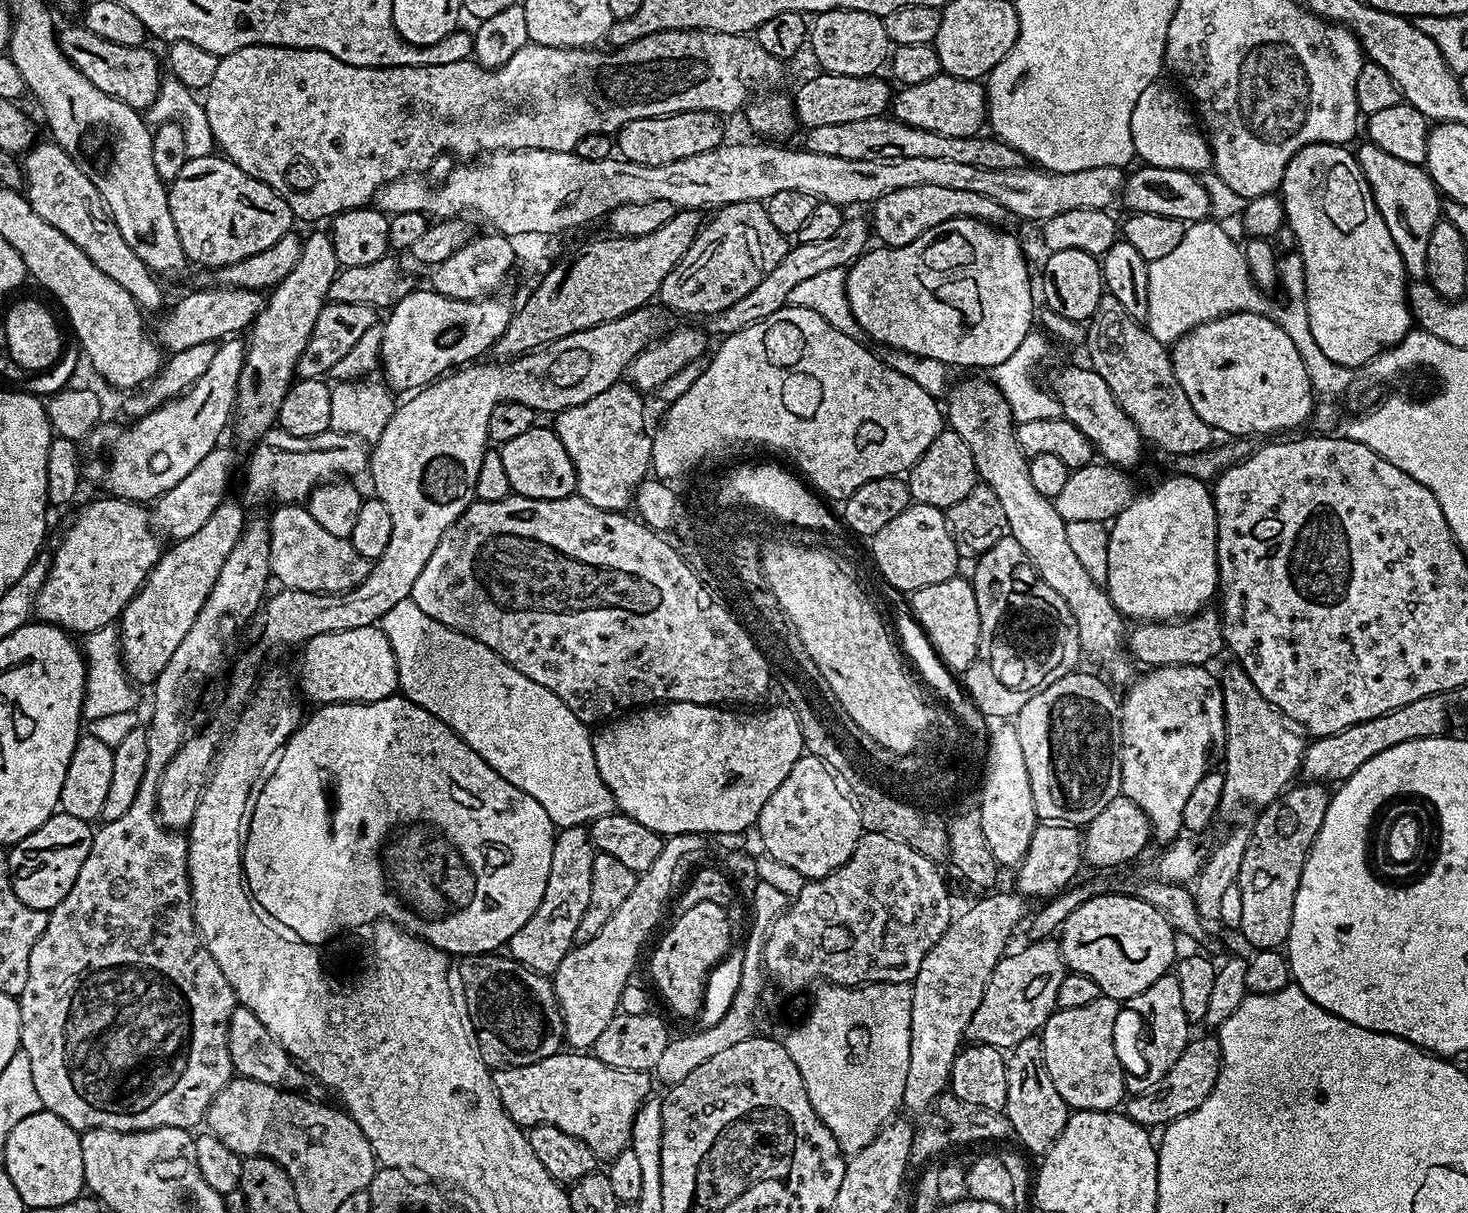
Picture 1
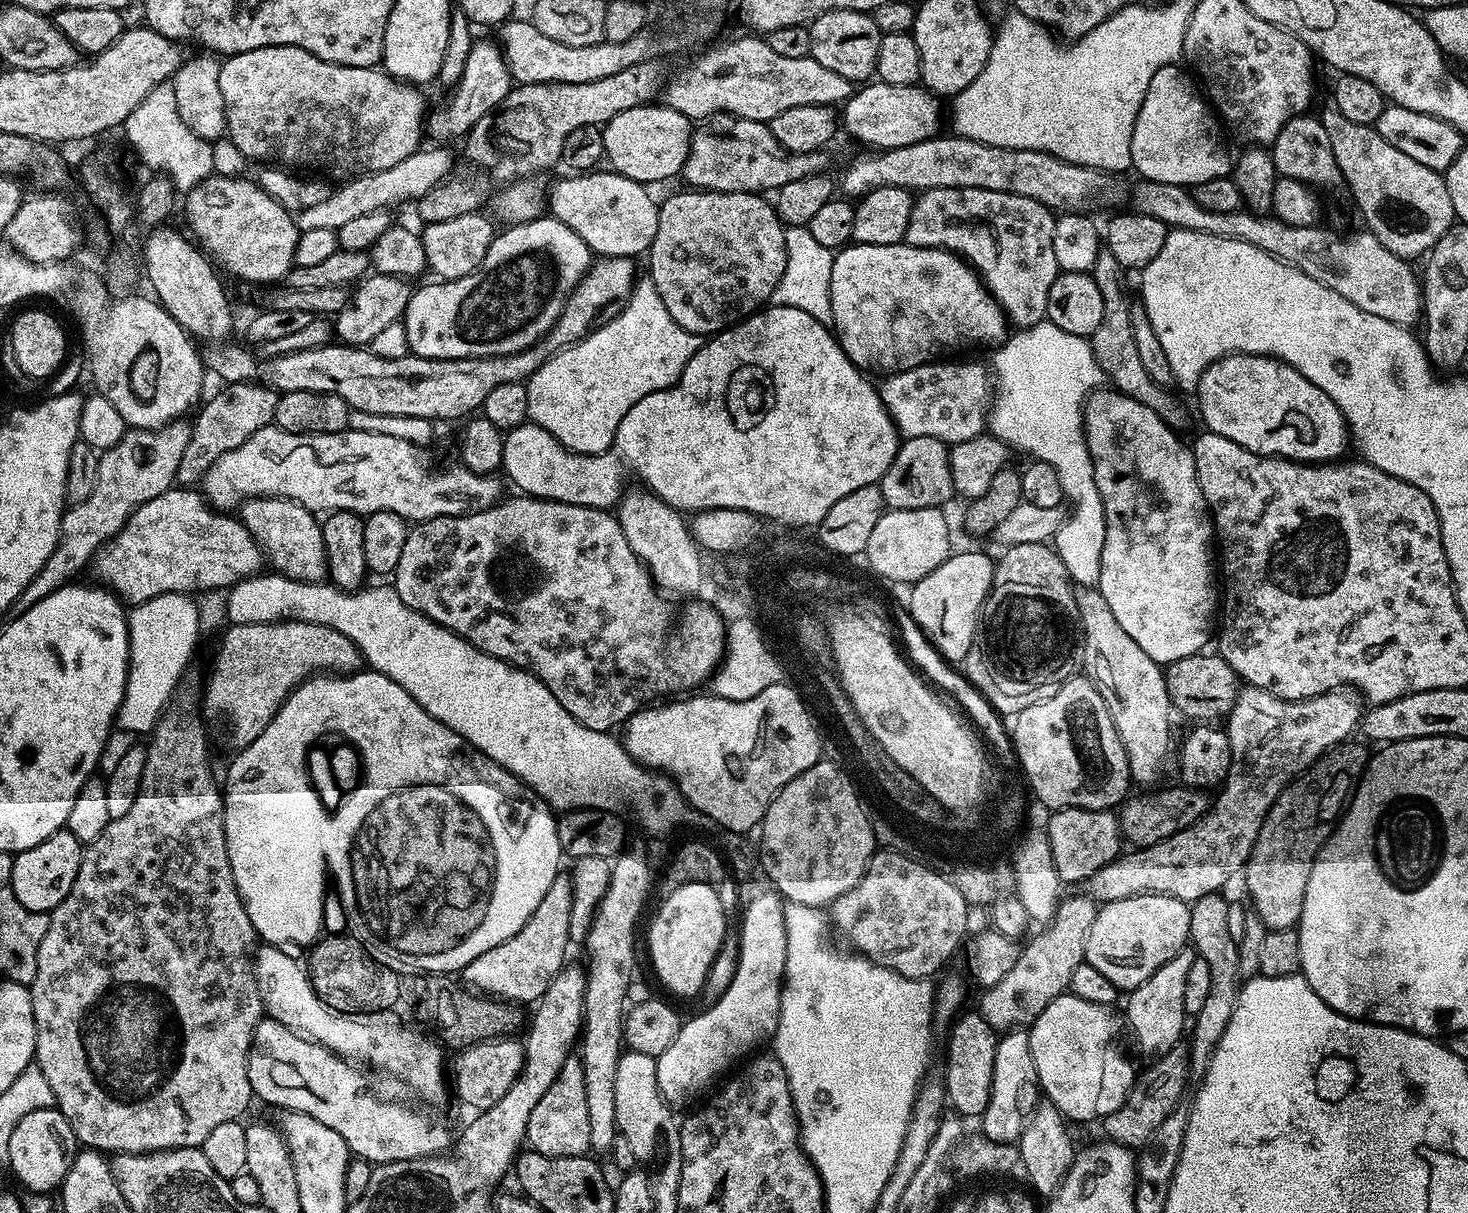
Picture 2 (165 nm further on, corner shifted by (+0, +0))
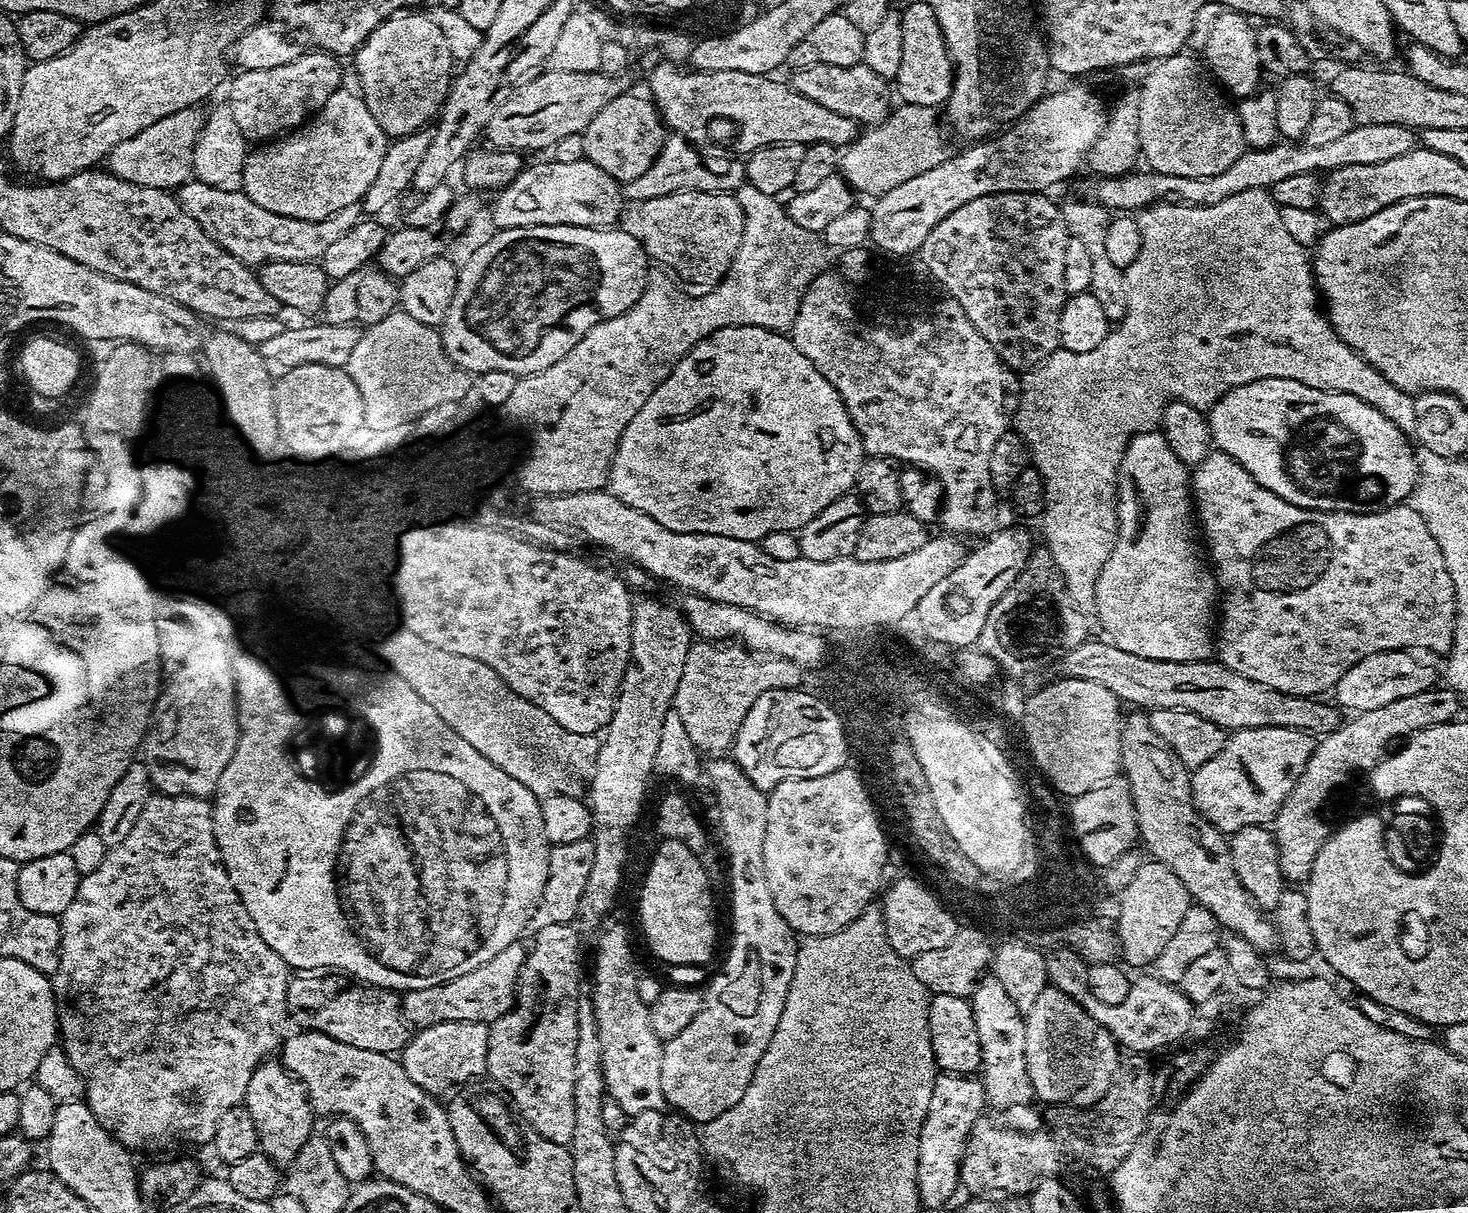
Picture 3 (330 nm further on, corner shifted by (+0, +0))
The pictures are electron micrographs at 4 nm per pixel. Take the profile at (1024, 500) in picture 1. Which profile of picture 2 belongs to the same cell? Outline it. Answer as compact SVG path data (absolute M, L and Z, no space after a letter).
M1080 586L1075 589L1075 593L1078 614L1080 615L1080 631L1084 638L1083 671L1086 673L1087 679L1091 680L1104 696L1106 706L1110 710L1110 718L1114 722L1114 730L1118 730L1118 738L1122 738L1122 746L1126 750L1129 777L1131 777L1135 783L1137 780L1140 784L1152 784L1159 778L1160 771L1164 768L1164 759L1168 756L1168 743L1172 740L1172 716L1174 717L1174 709L1172 706L1172 699L1169 698L1168 691L1166 690L1164 668L1156 664L1154 658L1150 658L1150 654L1146 654L1146 650L1142 650L1142 646L1138 646L1138 642L1134 642L1134 638L1130 638L1130 634L1126 634L1126 630L1122 630L1122 626L1118 626L1118 618L1114 618L1114 613L1110 611L1110 605L1106 602L1106 598L1102 598L1099 587Z

